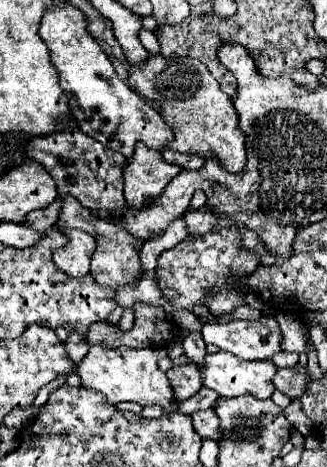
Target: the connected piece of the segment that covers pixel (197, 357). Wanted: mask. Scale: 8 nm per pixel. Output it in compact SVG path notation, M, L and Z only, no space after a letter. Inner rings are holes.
M190 332L183 341L183 349L186 356L188 356L197 365L204 364L204 358L207 354L206 343L200 332Z

